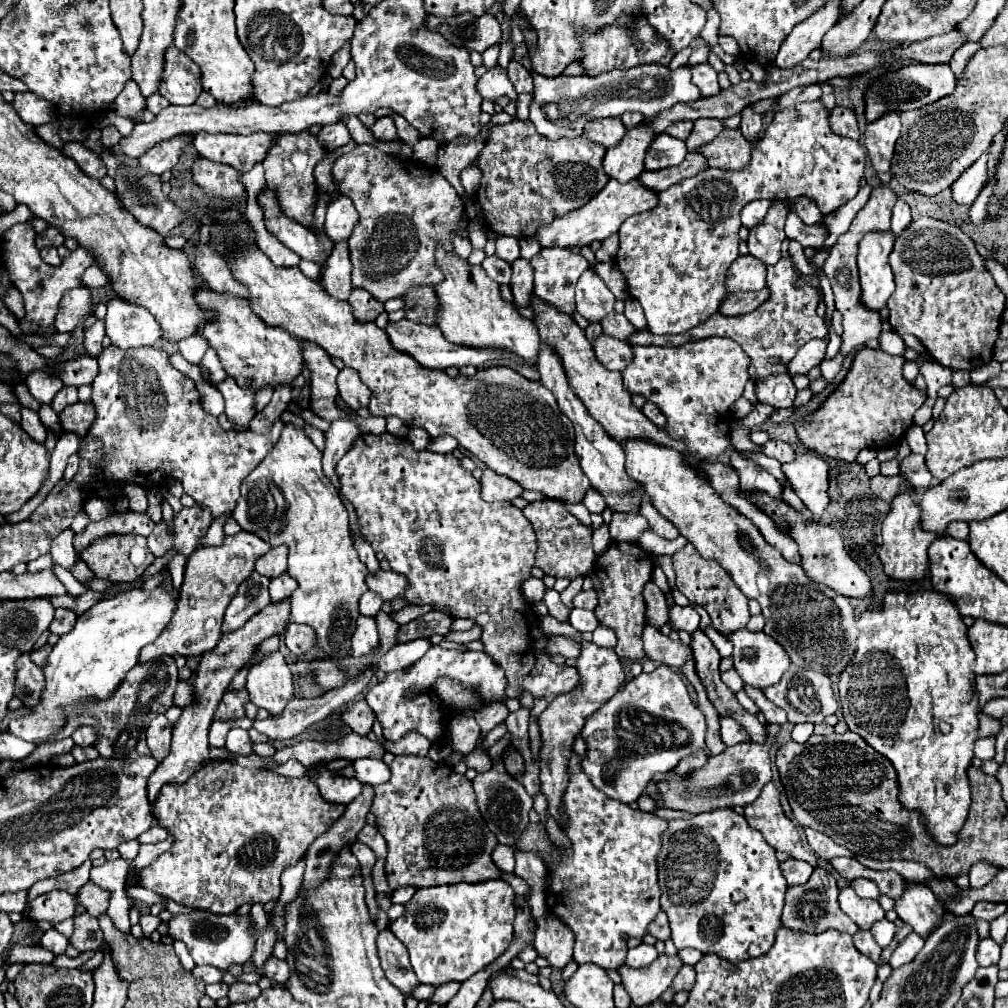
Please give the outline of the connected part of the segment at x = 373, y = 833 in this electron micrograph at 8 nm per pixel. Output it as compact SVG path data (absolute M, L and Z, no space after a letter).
M364 825L362 831L358 833L358 841L366 843L366 845L368 845L380 859L386 857L386 841L384 841L384 837L376 831L376 827L372 827L372 825Z

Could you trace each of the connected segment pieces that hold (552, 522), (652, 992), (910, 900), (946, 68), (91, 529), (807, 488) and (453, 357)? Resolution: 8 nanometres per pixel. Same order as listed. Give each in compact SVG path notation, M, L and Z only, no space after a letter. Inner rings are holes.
M546 499L546 501L534 501L524 509L526 519L532 523L536 533L536 567L540 567L546 575L552 577L586 577L588 571L594 565L594 549L592 549L592 525L580 523L572 513L564 509L562 503Z
M660 955L652 965L644 969L632 969L626 963L622 963L618 967L618 973L622 977L622 985L626 987L632 1003L636 1007L644 1007L656 1001L670 987L680 965L682 961L678 959L678 955L674 957Z
M918 883L906 885L906 891L896 901L894 909L898 917L922 937L928 937L936 927L940 927L946 913L938 899L934 899L934 893L928 887L920 887Z
M910 63L898 71L888 71L866 91L866 119L876 121L886 111L908 111L920 109L924 105L936 103L946 95L952 95L956 89L956 77L950 71L950 65L926 65Z
M126 511L126 513L114 513L108 515L100 521L88 523L88 527L74 537L74 547L76 551L82 551L88 547L94 539L110 535L110 533L136 533L142 537L148 537L154 529L154 521L148 517L148 513L136 513L136 511Z
M816 453L798 455L794 461L782 465L790 487L814 513L814 517L820 517L828 505L828 469L830 463Z
M402 319L398 323L388 323L386 333L388 333L388 337L390 337L390 341L392 341L392 345L396 349L410 353L420 365L424 365L428 369L446 369L450 365L456 365L456 367L462 367L462 365L482 367L486 361L500 361L500 359L508 359L512 363L528 365L522 357L518 357L518 355L514 355L512 351L506 351L506 349L498 349L498 347L468 347L468 345L452 343L442 335L442 331L438 331L436 325L420 325L420 323L412 323L408 319Z

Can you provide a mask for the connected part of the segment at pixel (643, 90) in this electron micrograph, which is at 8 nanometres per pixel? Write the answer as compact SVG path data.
M646 63L632 69L606 71L596 77L544 77L532 72L531 75L534 77L534 101L530 103L530 121L536 131L548 139L578 137L584 125L596 117L620 117L622 113L638 111L644 119L650 119L676 103L688 103L702 97L698 87L692 83L690 65L672 71L658 63Z

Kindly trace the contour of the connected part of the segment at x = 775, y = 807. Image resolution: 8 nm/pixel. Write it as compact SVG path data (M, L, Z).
M768 783L762 789L760 797L742 809L748 825L752 829L758 829L770 847L802 859L804 849L800 845L800 833L794 823L784 815L774 783Z

